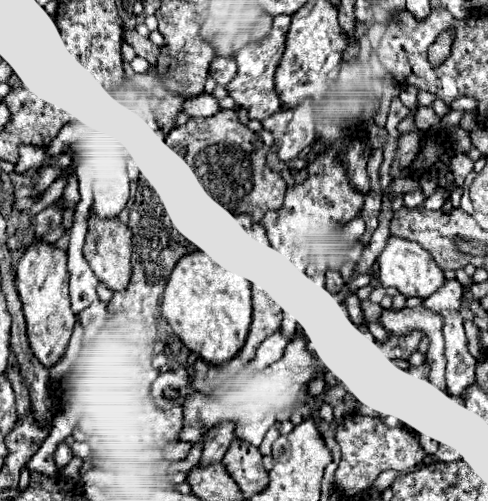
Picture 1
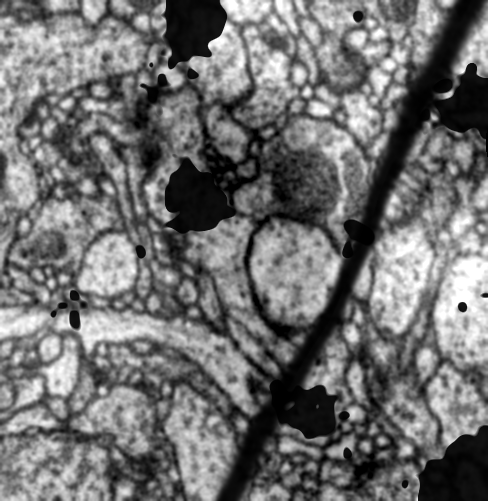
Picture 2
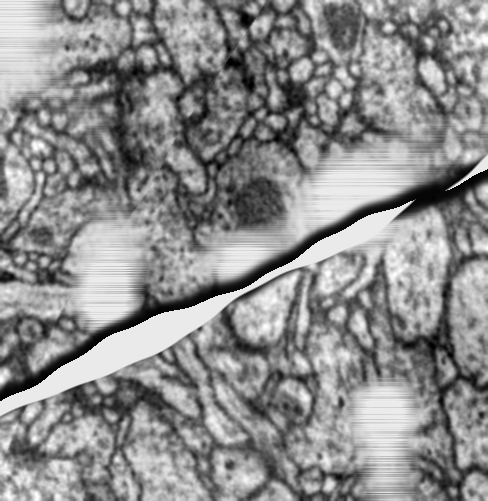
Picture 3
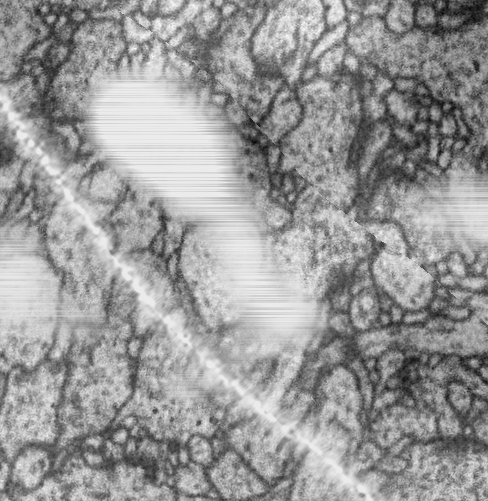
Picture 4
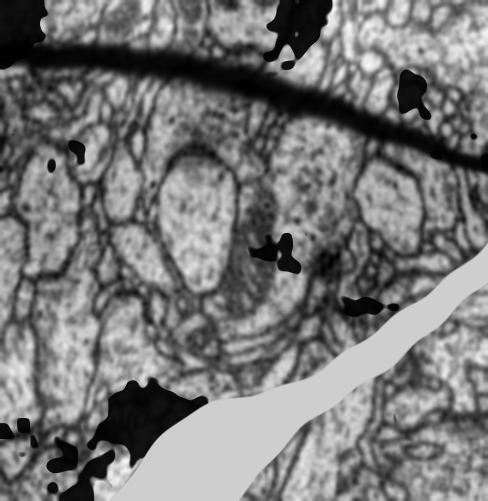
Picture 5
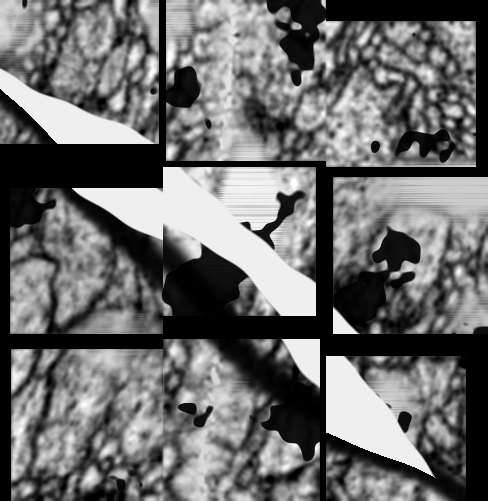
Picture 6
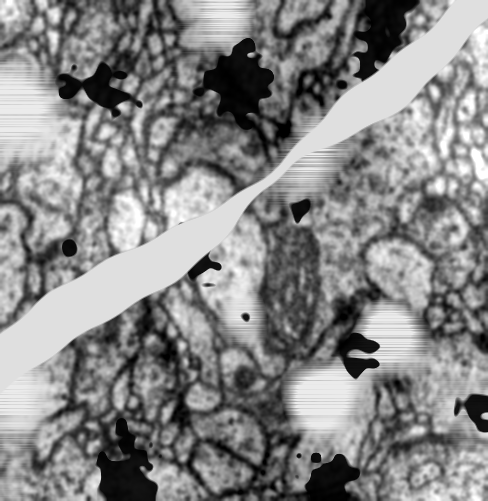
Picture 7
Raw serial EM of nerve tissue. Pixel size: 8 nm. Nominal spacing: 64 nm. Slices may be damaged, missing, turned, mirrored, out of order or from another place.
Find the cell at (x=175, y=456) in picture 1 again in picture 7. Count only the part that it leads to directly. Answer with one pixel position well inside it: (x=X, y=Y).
(x=184, y=446)

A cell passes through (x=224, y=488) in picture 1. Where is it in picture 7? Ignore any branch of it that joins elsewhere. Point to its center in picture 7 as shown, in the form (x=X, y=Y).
(x=221, y=471)

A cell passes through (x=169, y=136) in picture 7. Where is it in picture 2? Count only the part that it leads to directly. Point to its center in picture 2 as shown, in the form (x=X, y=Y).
(x=363, y=121)

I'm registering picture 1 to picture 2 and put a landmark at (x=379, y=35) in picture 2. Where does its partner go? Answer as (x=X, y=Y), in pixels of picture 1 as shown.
(x=149, y=36)

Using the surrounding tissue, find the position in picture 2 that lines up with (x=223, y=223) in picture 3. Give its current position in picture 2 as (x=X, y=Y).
(x=261, y=192)

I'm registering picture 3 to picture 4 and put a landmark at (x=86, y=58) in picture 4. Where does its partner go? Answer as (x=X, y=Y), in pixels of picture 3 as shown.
(x=396, y=76)

